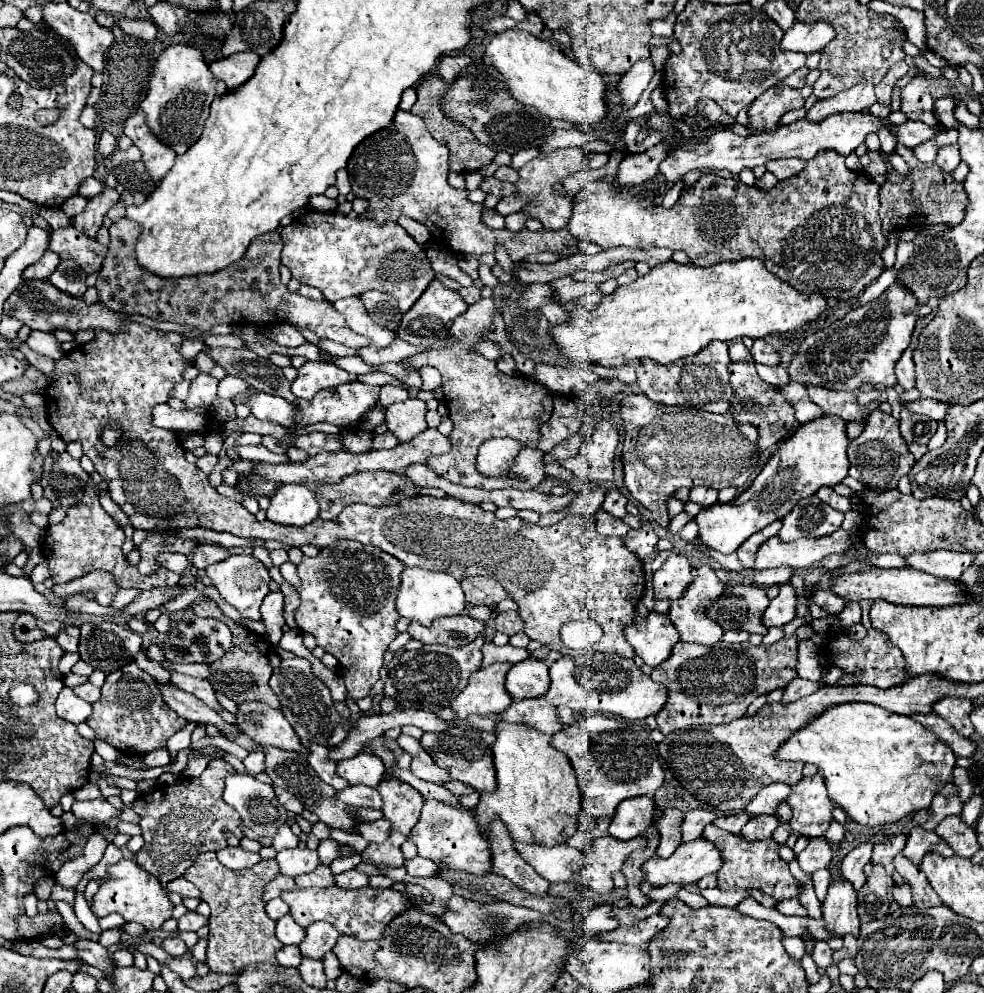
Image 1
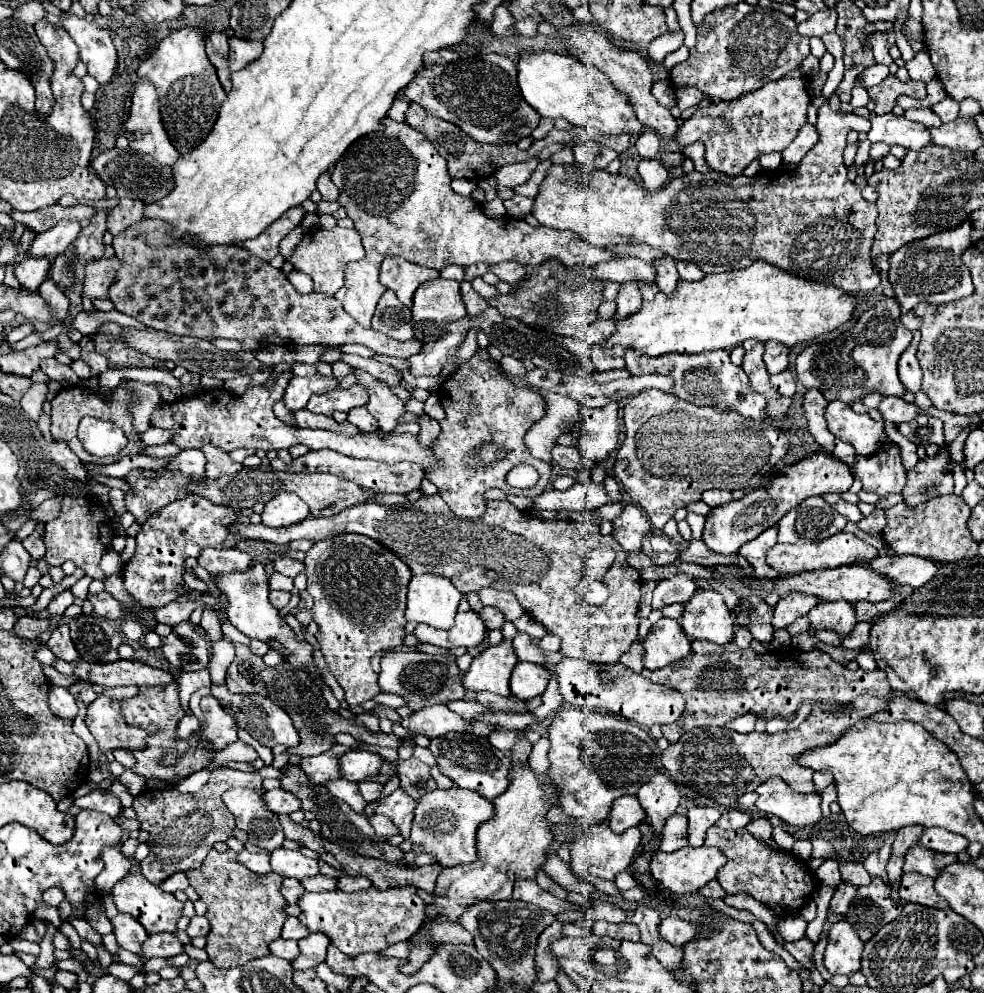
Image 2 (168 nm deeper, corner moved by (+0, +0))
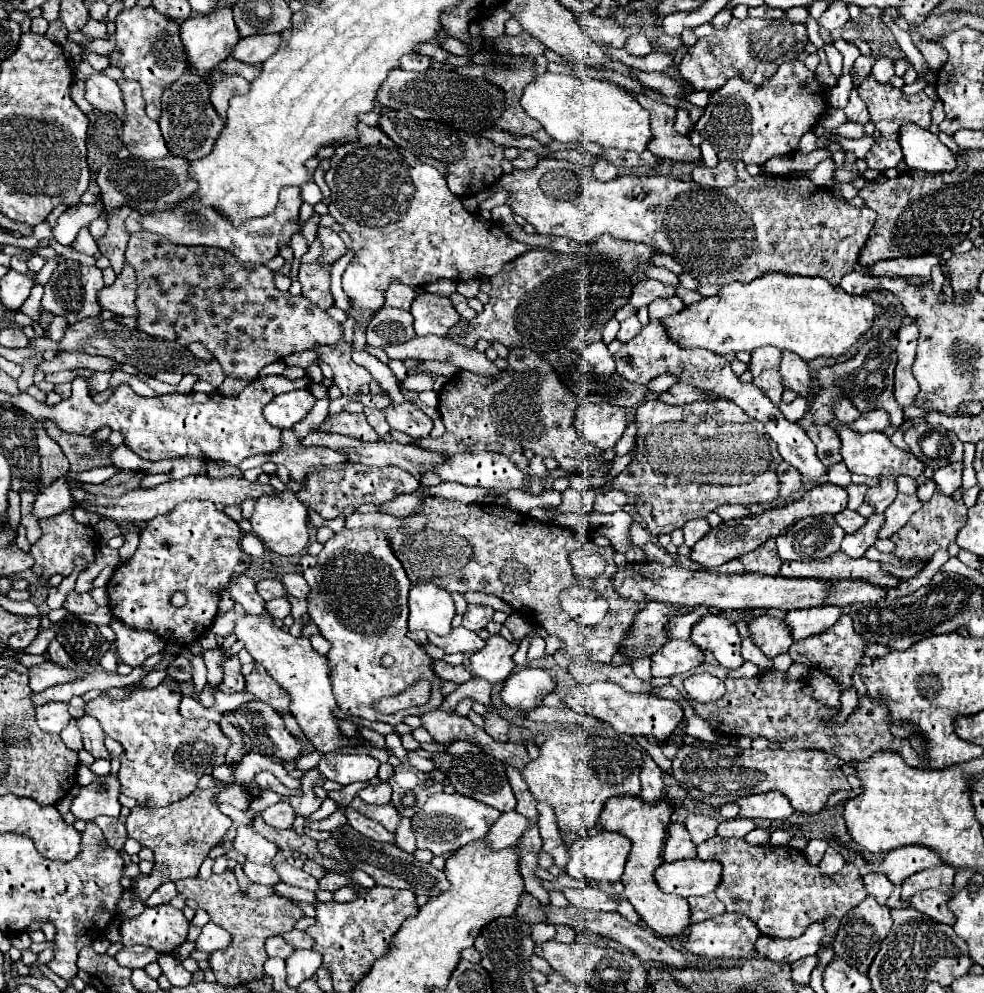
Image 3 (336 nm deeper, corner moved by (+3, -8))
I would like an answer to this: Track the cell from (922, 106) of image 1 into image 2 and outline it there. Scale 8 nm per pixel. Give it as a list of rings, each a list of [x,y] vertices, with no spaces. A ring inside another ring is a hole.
[[[920,50],[920,52],[910,60],[910,62],[906,62],[904,68],[908,70],[908,74],[910,74],[912,80],[930,82],[930,80],[936,76],[936,72],[932,70],[932,62],[930,62],[926,50]]]

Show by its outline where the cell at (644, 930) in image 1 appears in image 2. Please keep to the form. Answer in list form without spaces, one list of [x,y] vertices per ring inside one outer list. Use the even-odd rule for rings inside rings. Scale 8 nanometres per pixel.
[[[666,918],[660,922],[660,934],[674,946],[684,946],[692,942],[700,934],[700,930],[702,926],[680,918]]]

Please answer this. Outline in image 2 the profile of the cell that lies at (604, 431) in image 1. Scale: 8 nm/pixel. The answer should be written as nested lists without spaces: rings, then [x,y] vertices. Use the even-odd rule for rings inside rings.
[[[618,402],[602,408],[580,408],[580,450],[592,462],[606,460],[618,448]]]

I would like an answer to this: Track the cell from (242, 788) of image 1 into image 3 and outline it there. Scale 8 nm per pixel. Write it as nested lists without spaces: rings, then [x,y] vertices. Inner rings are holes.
[[[251,826],[237,828],[237,836],[235,836],[233,846],[241,854],[245,854],[247,860],[251,860],[255,864],[271,864],[271,860],[279,852],[277,844],[273,844],[267,838],[263,838],[261,834],[257,834]]]

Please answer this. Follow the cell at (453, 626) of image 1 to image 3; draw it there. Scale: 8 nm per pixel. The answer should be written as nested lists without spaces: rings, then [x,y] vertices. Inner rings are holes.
[[[459,626],[459,628],[453,628],[447,636],[437,636],[437,634],[427,634],[429,642],[439,646],[441,650],[445,650],[445,654],[455,654],[455,652],[477,652],[485,646],[485,642],[477,636],[477,632],[469,632],[467,628]]]

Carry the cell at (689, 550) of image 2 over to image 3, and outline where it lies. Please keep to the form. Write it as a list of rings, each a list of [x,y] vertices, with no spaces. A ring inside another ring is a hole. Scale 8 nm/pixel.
[[[653,542],[645,544],[645,546],[643,546],[643,552],[647,554],[647,558],[649,558],[649,560],[659,562],[659,564],[663,564],[663,566],[673,566],[673,564],[677,564],[677,562],[675,562],[675,558],[671,558],[671,554],[667,554],[667,550],[665,550],[665,548],[661,548],[661,546],[653,544]]]

